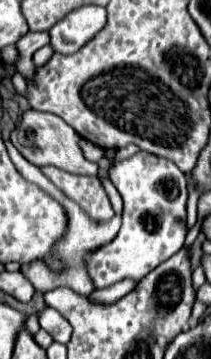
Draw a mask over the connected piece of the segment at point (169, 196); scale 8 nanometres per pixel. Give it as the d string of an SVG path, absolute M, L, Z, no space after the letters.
M138 152L126 160L112 162L108 178L124 200L122 228L110 244L84 256L84 266L94 288L108 288L124 278L142 280L158 264L176 254L186 238L184 206L188 192L186 176L178 166L148 152Z

